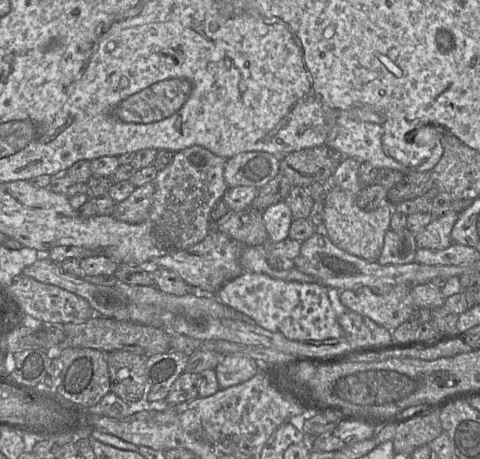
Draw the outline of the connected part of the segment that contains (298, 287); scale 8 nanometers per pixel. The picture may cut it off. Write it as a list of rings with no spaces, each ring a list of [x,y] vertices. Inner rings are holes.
[[[243,272],[213,296],[221,303],[249,316],[258,326],[282,334],[290,340],[325,340],[344,336],[338,318],[349,310],[340,301],[340,291],[328,288],[316,280],[301,283],[261,273]]]

